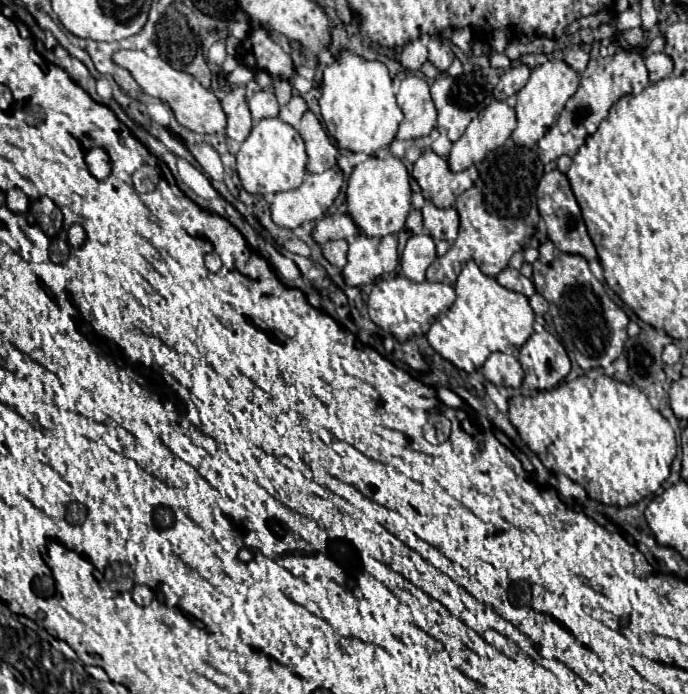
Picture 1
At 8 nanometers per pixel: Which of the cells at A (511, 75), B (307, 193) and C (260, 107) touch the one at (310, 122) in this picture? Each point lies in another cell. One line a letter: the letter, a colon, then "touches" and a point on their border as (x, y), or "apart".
A: apart
B: touches (322, 171)
C: apart

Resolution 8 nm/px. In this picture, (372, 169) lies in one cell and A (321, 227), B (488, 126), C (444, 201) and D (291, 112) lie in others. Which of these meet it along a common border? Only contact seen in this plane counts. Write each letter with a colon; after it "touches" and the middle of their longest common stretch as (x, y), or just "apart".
A: touches (354, 221)
B: apart
C: touches (409, 175)
D: apart

